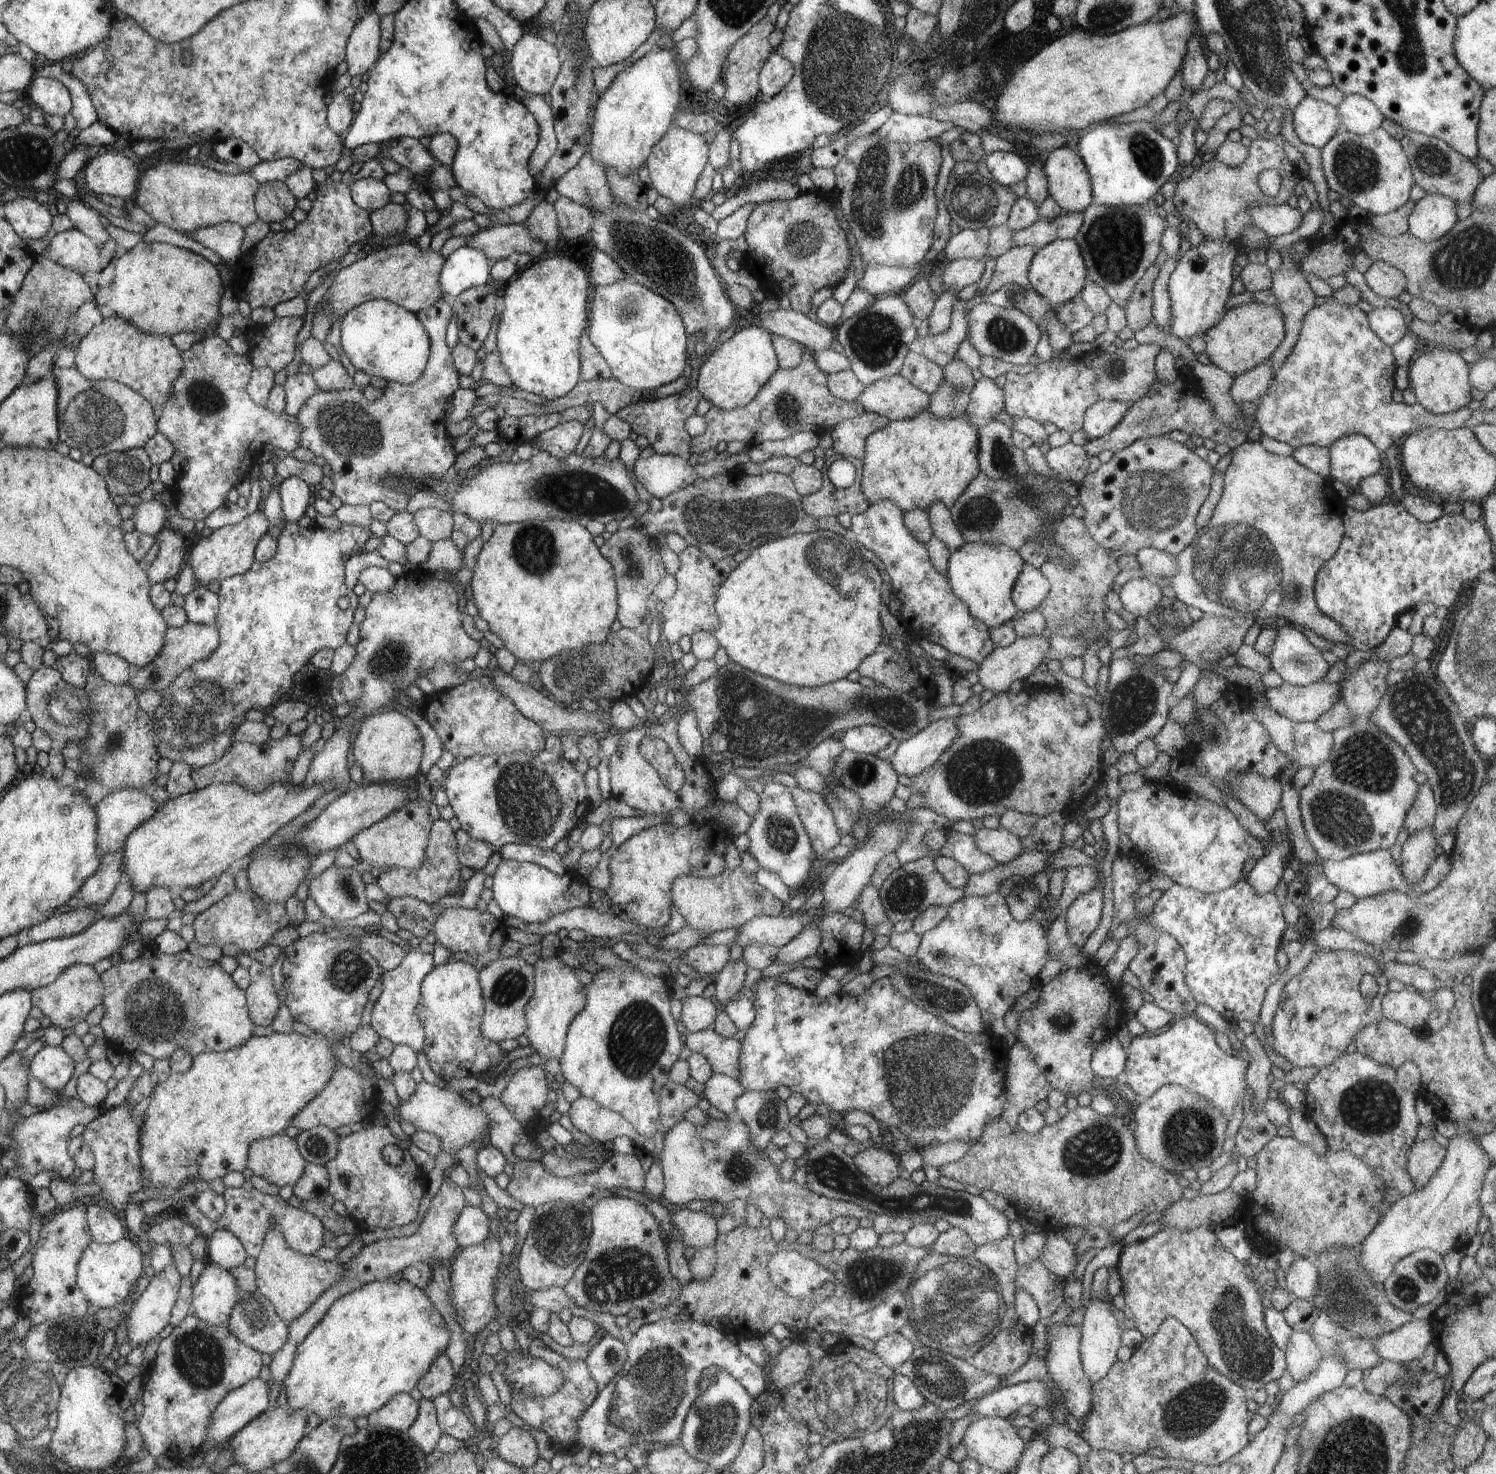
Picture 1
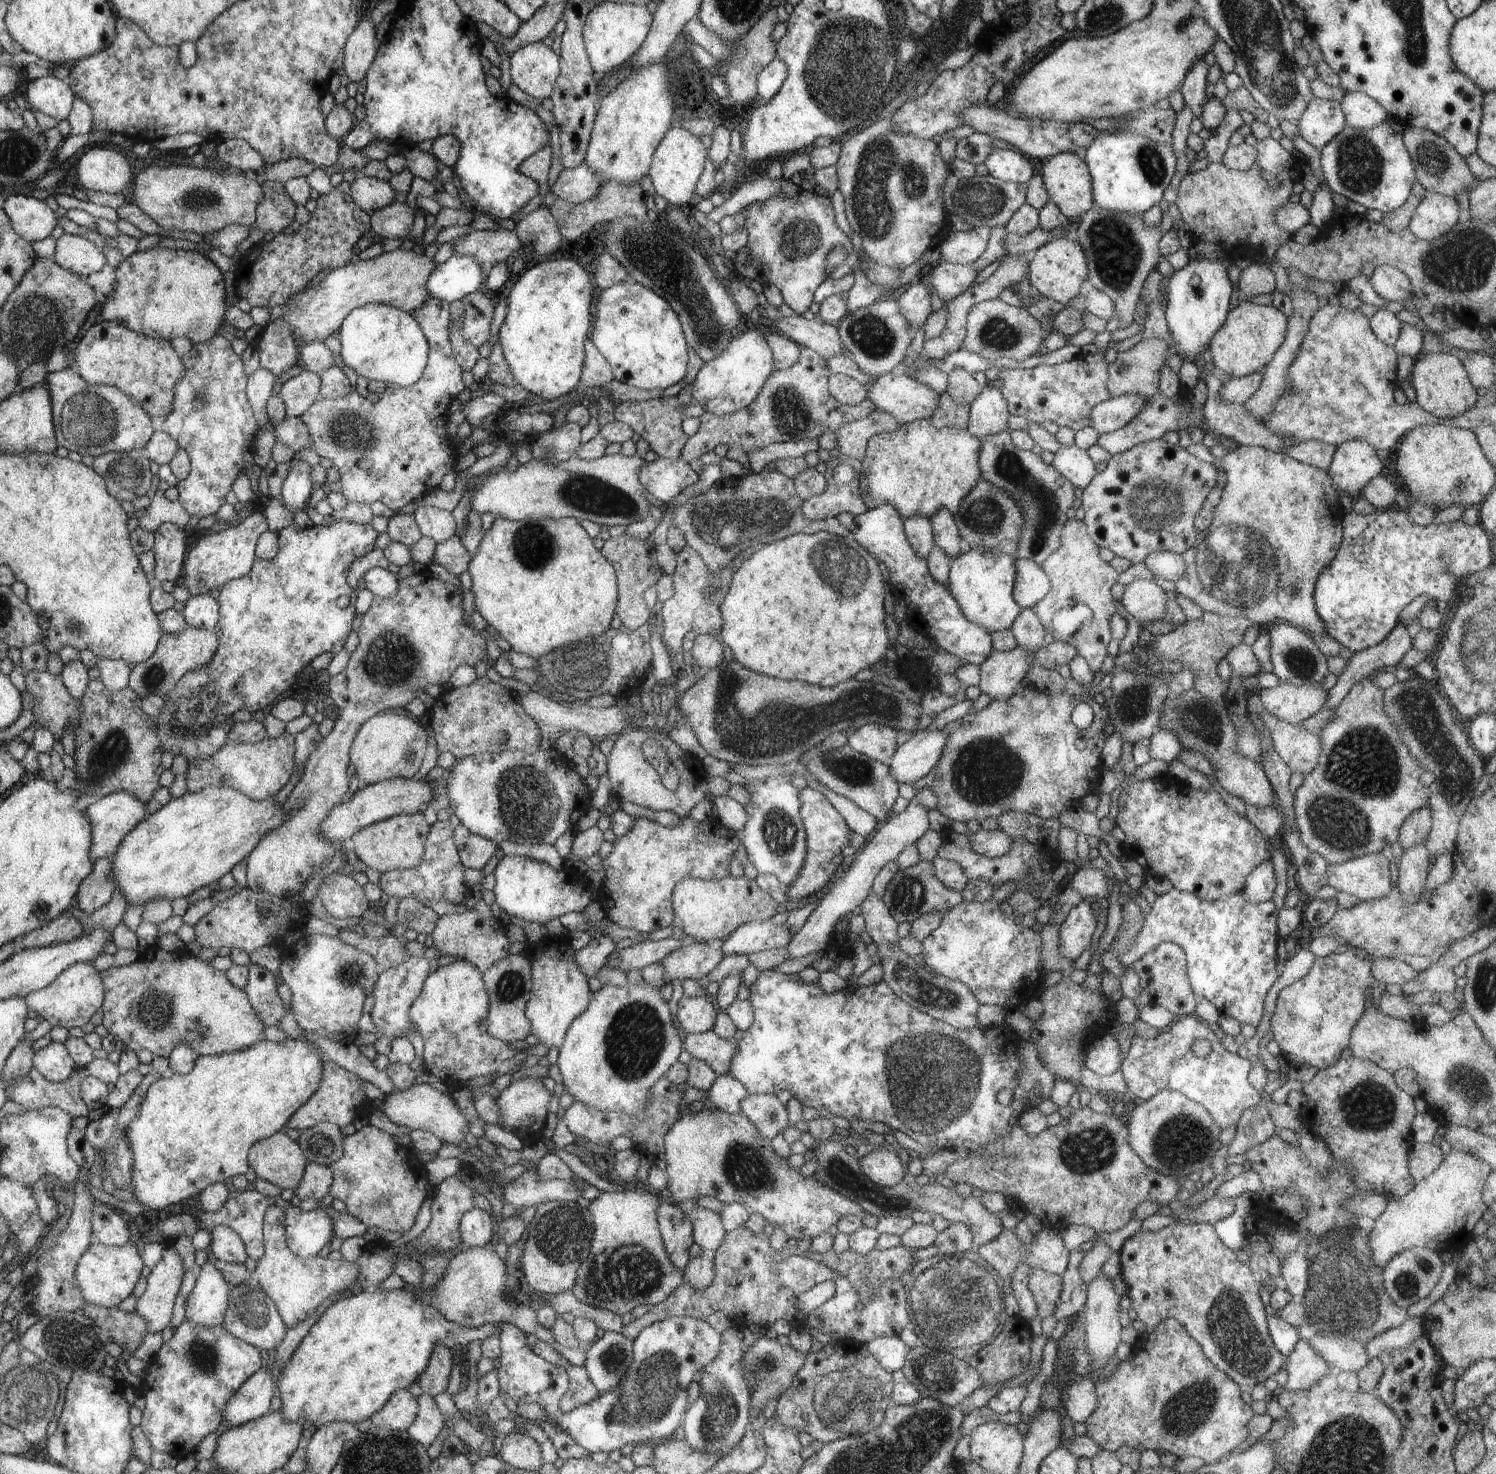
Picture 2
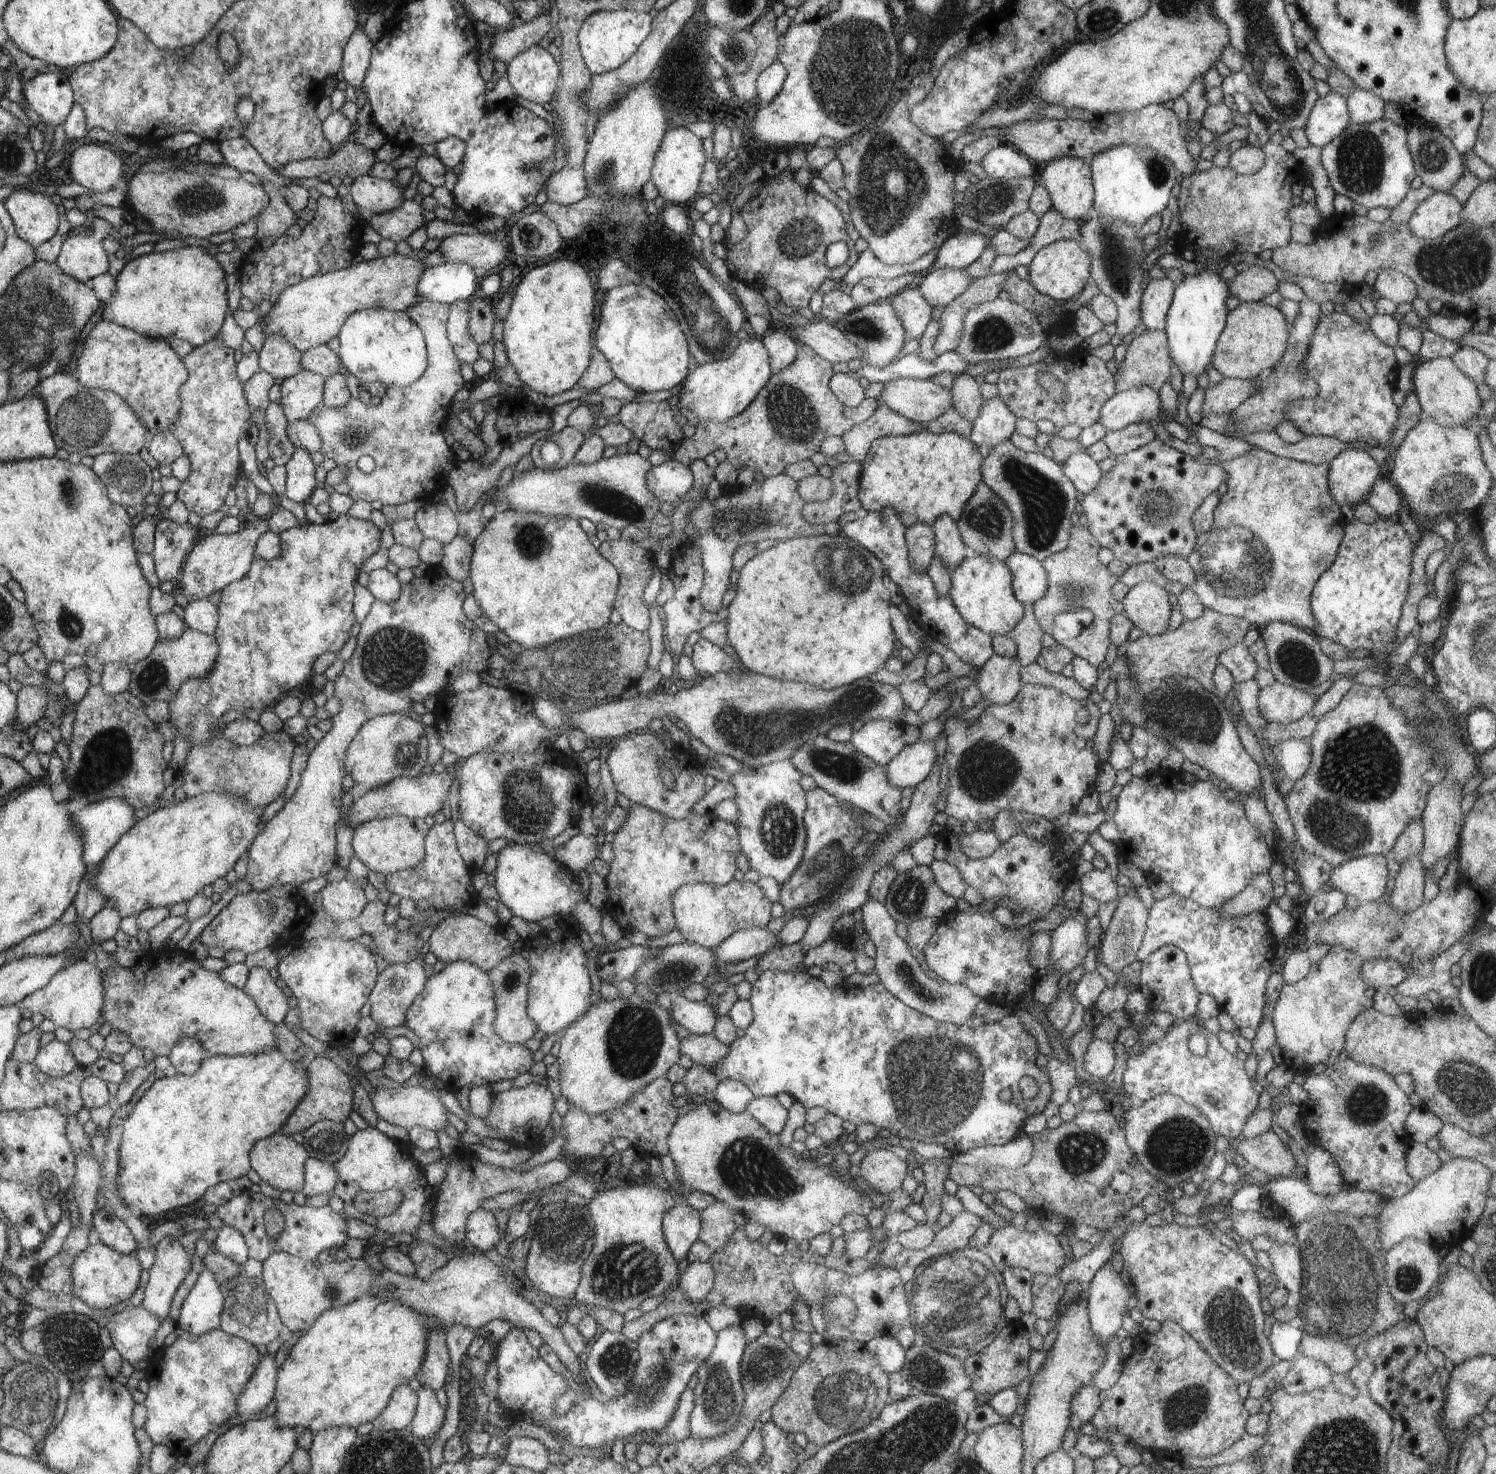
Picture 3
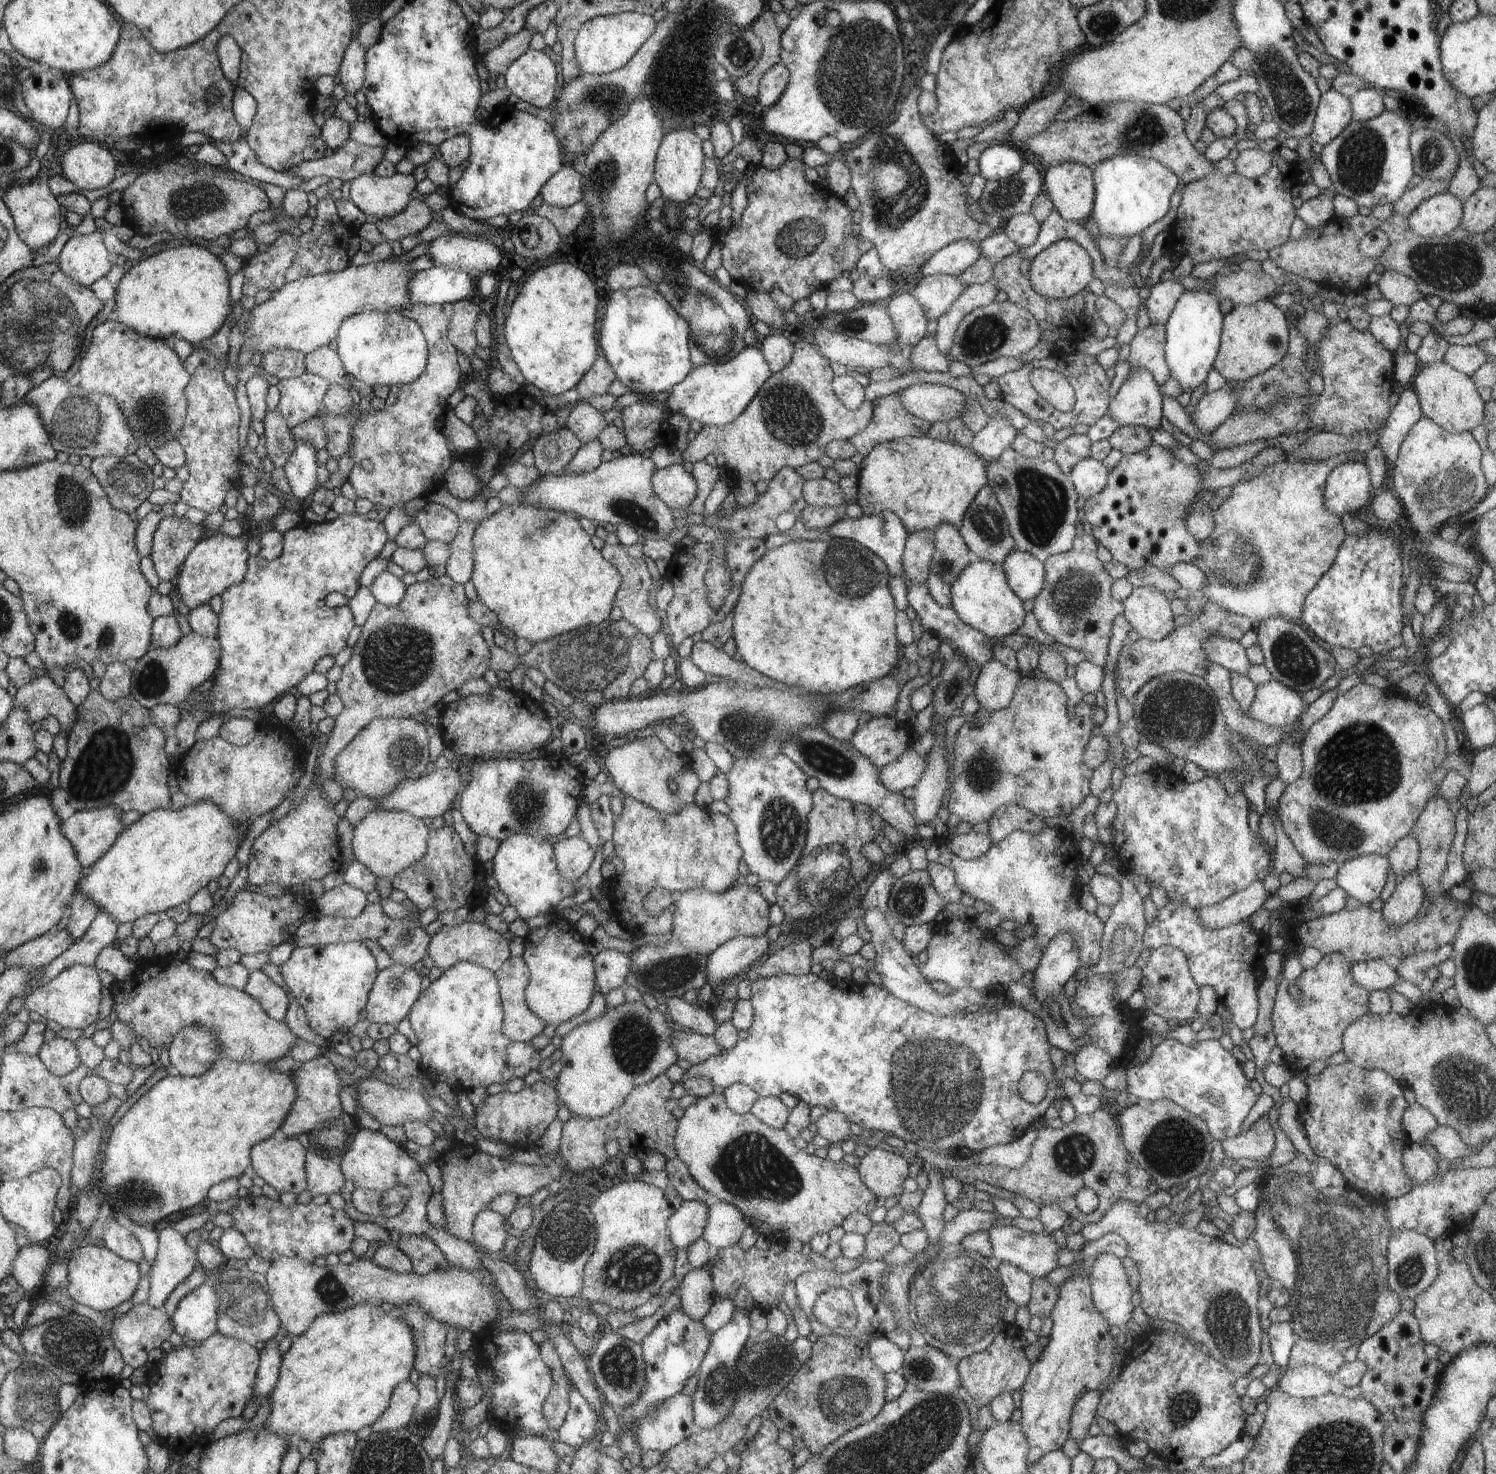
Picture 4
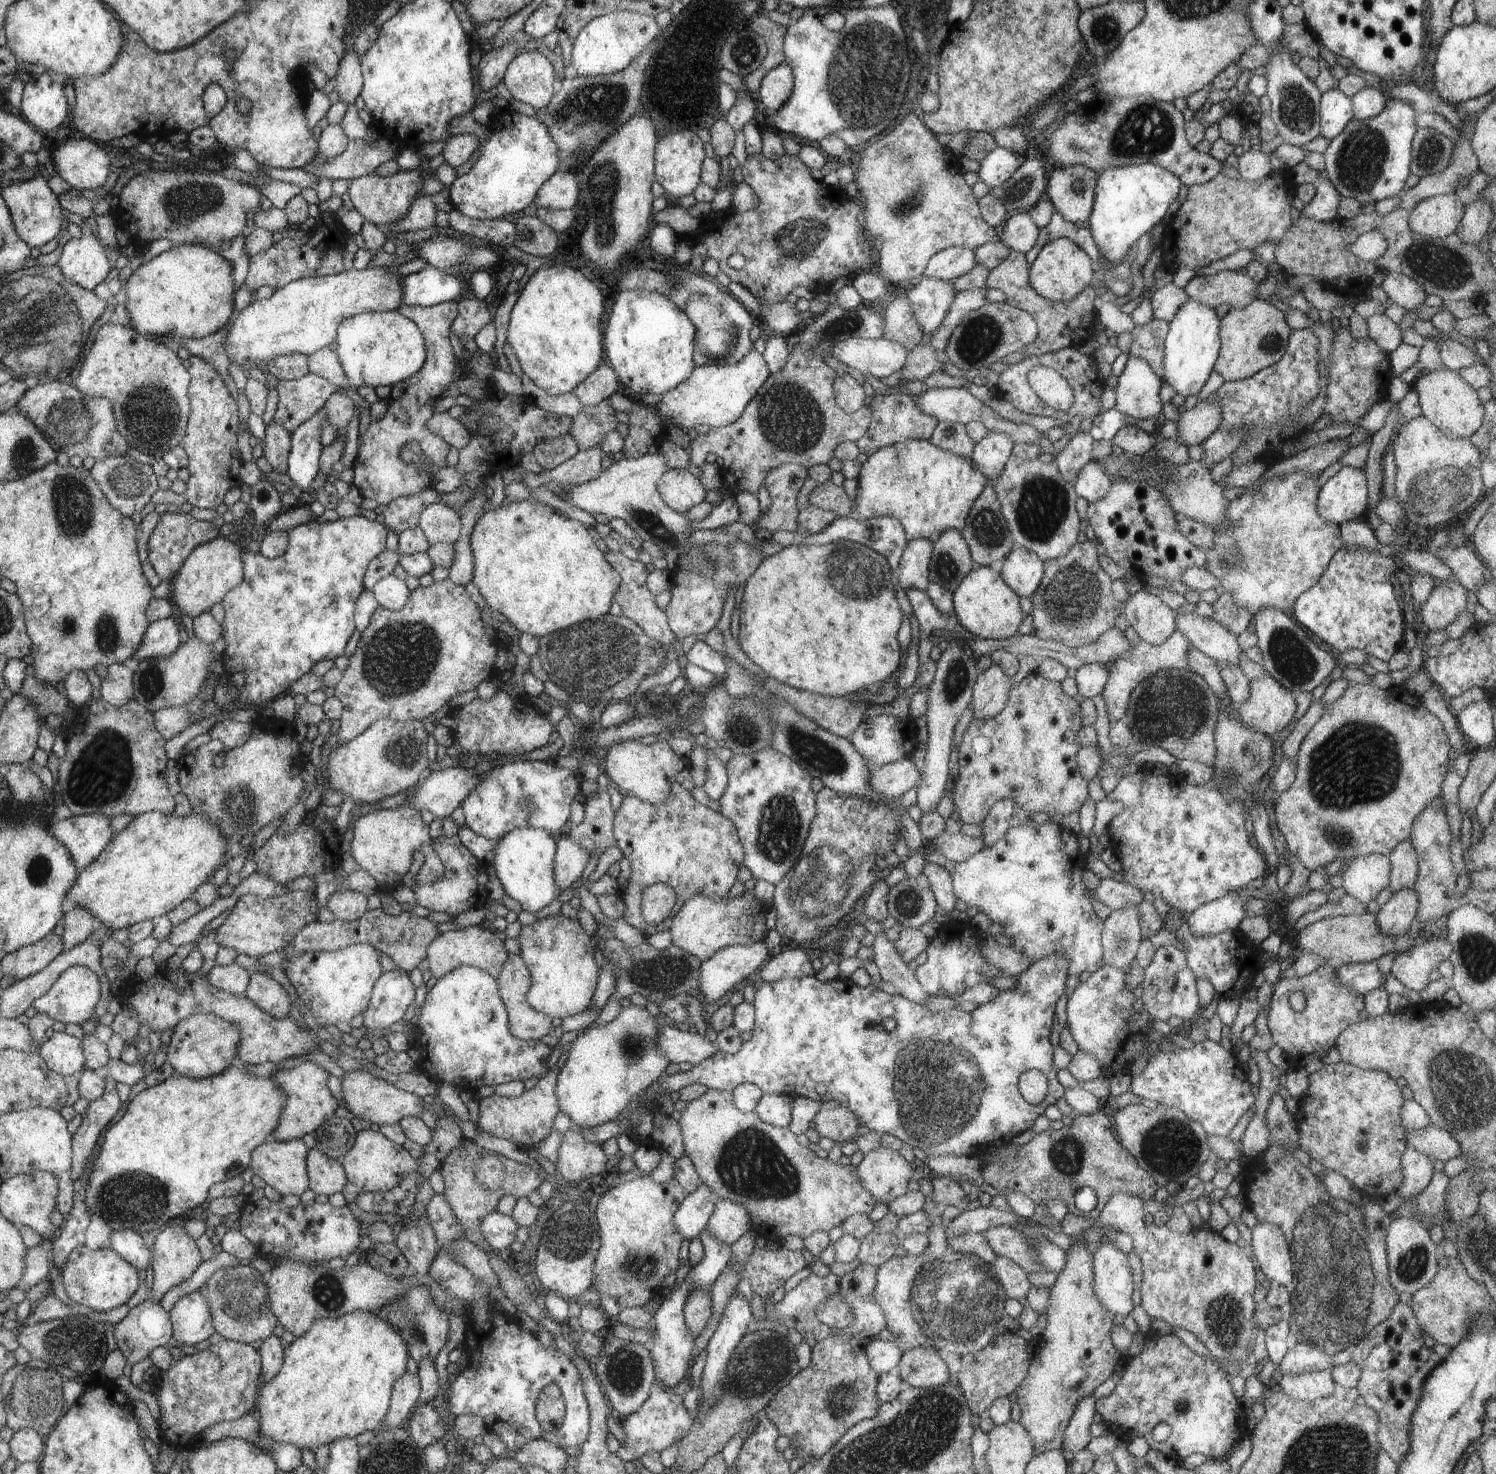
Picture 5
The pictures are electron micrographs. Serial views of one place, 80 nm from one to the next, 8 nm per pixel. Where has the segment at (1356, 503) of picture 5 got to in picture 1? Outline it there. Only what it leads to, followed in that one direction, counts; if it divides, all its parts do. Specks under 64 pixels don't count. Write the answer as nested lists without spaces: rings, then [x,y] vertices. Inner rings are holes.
[[[1351,434],[1329,446],[1330,479],[1340,480],[1350,491],[1356,491],[1360,481],[1375,475],[1382,468],[1380,451],[1369,438]]]

